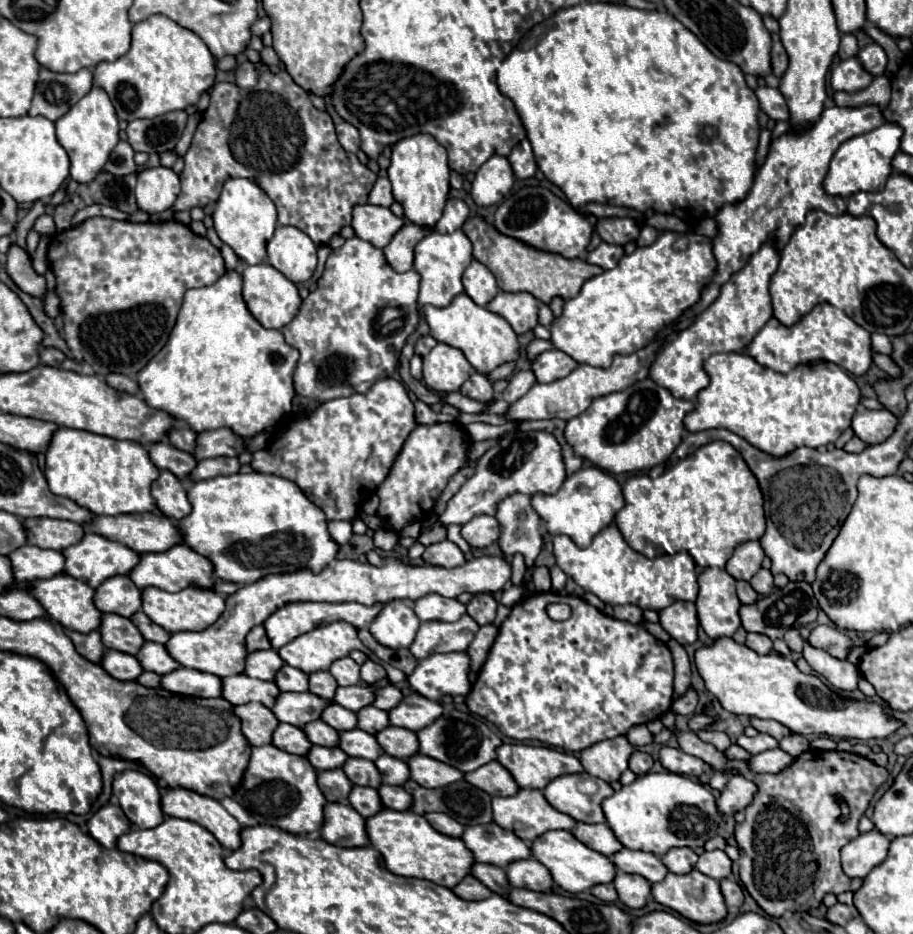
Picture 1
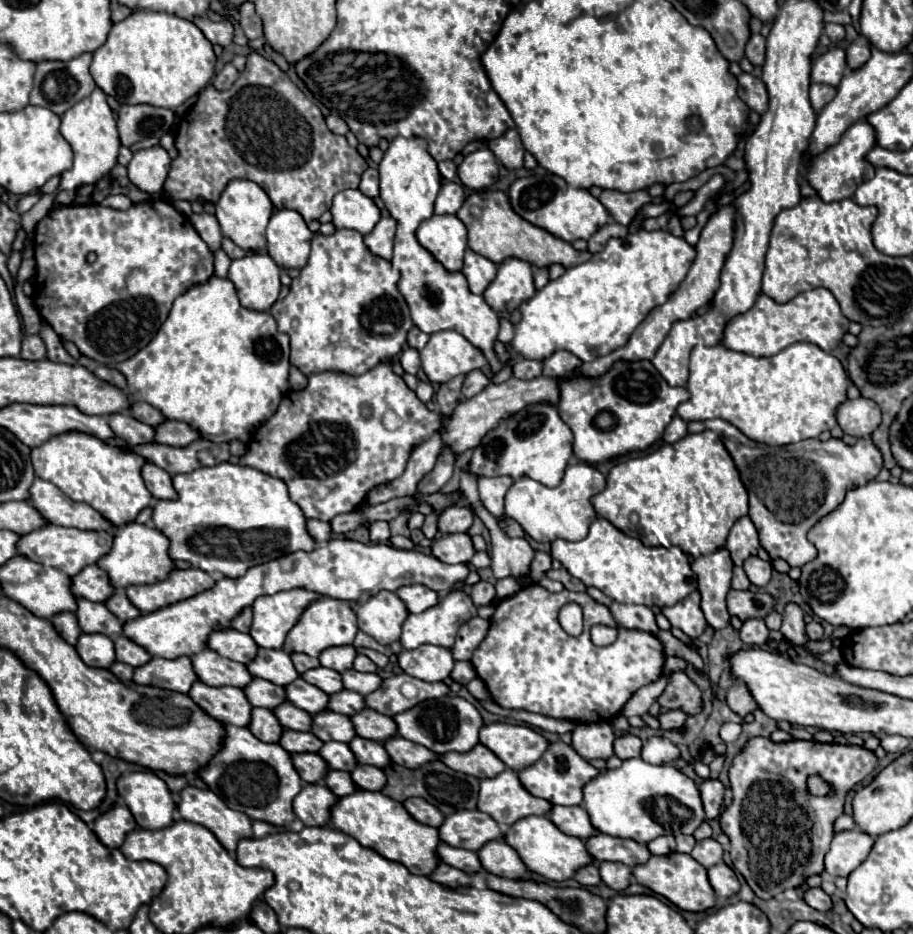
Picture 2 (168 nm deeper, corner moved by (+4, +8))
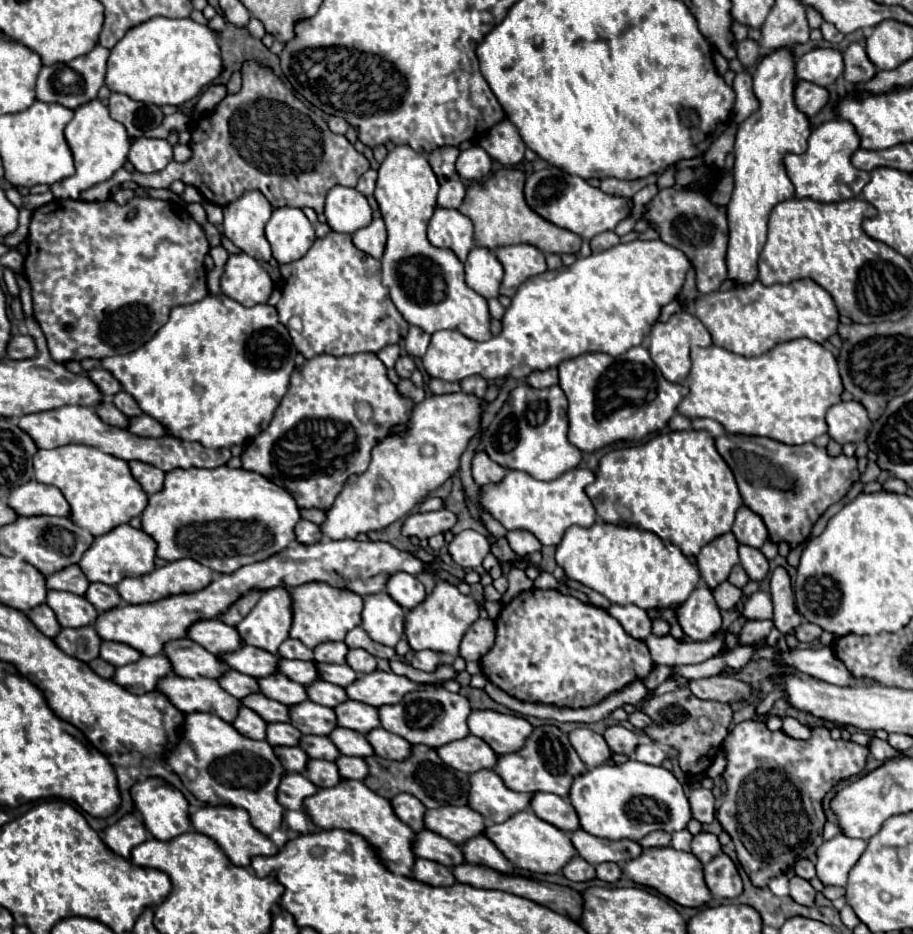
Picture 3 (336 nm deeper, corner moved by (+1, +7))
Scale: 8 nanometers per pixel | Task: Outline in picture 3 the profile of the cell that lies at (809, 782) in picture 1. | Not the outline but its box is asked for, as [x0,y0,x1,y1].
[716,720,868,886]

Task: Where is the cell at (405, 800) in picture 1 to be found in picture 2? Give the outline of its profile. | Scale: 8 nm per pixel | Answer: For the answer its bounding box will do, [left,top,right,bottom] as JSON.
[351,765,387,791]

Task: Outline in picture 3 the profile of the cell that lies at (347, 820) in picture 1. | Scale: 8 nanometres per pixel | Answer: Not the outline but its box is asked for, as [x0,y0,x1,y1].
[276,772,318,810]

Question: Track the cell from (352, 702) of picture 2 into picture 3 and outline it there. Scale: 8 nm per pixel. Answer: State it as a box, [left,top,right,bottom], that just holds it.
[304,680,348,708]

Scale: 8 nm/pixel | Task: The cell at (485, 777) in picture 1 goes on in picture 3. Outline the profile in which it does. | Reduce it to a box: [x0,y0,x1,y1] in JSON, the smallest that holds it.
[436,734,496,774]

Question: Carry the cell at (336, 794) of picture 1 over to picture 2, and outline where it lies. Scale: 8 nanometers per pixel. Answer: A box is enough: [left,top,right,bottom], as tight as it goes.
[293,753,329,783]

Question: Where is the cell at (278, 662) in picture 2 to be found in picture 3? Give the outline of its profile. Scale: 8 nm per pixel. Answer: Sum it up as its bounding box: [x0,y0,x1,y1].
[220,646,278,678]

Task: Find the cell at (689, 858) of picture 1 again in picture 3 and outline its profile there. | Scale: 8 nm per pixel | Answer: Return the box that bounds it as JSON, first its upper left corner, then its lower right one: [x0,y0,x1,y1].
[640,830,670,848]

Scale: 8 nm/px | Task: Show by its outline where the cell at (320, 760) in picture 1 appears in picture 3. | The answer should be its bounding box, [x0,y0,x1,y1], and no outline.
[266,722,300,746]

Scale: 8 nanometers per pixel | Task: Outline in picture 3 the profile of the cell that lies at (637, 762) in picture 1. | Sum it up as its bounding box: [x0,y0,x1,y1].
[602,724,638,758]

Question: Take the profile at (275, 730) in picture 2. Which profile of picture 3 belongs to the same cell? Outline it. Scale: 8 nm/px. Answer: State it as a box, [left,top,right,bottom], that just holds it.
[232,706,266,740]

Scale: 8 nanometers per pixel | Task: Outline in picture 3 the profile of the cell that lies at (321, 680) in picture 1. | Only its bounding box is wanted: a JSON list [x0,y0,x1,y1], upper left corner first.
[278,638,314,660]

